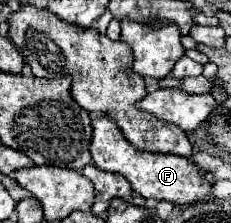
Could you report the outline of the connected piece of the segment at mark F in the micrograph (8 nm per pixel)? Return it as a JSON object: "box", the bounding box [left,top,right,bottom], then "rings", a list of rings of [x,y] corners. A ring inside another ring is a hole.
{"box":[91,116,213,204],"rings":[[[107,116],[93,118],[93,138],[91,138],[91,156],[99,170],[117,172],[131,182],[131,188],[141,194],[143,198],[155,198],[157,202],[167,200],[173,204],[197,204],[211,200],[213,182],[207,174],[185,156],[171,156],[171,154],[153,154],[133,148],[115,126],[115,122]]]}

